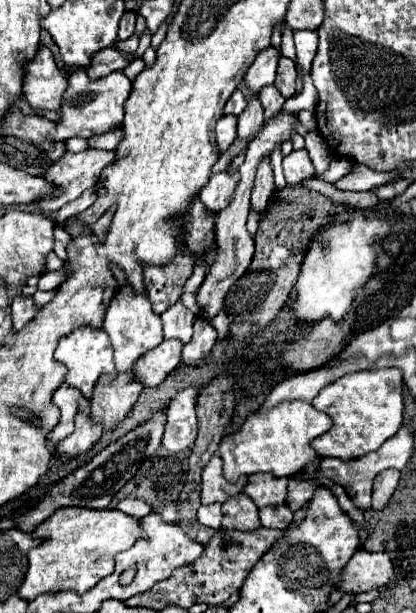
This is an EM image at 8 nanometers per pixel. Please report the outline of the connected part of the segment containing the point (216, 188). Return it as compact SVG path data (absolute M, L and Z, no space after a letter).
M230 170L212 174L208 184L200 192L200 200L204 202L204 206L210 212L220 212L230 202L230 196L232 196L238 180L240 180L238 172L230 174Z

